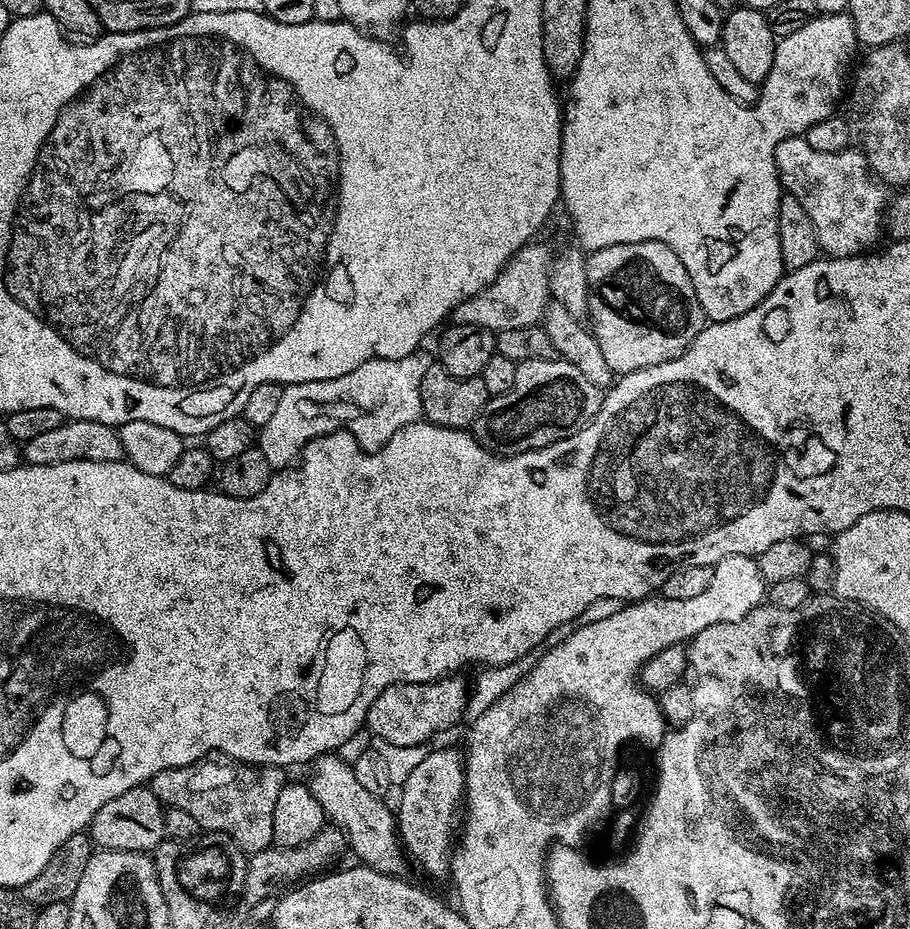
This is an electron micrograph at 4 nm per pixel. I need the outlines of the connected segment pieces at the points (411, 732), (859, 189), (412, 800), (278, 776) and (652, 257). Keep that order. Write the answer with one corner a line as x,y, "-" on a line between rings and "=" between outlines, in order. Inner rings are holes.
453,674
444,676
441,680
431,680
425,684
391,684
374,702
368,711
367,727
377,741
394,746
414,746
415,744
428,744
431,736
436,736
439,732
444,732
452,723
456,716
463,717
468,702
469,681
463,680
463,675
=
787,136
776,147
776,169
781,189
798,198
806,214
810,214
821,253
829,257
859,256
873,247
871,244
880,232
882,236
890,192
872,175
863,152
845,150
822,154
822,150
813,150
803,136
=
440,748
429,751
428,756
414,767
410,776
399,789
400,808
395,809
396,827
400,833
401,845
412,860
428,876
447,877
450,872
450,857
454,841
458,836
458,817
464,802
464,757
456,748
=
212,762
167,768
154,774
150,781
152,792
168,808
186,810
186,814
190,814
190,818
194,818
194,822
198,822
202,830
230,830
232,843
245,854
273,847
274,805
286,783
285,769
270,764
257,766
239,762
208,763
=
657,240
606,246
587,257
588,320
614,374
646,370
681,356
704,329
706,317
682,258

